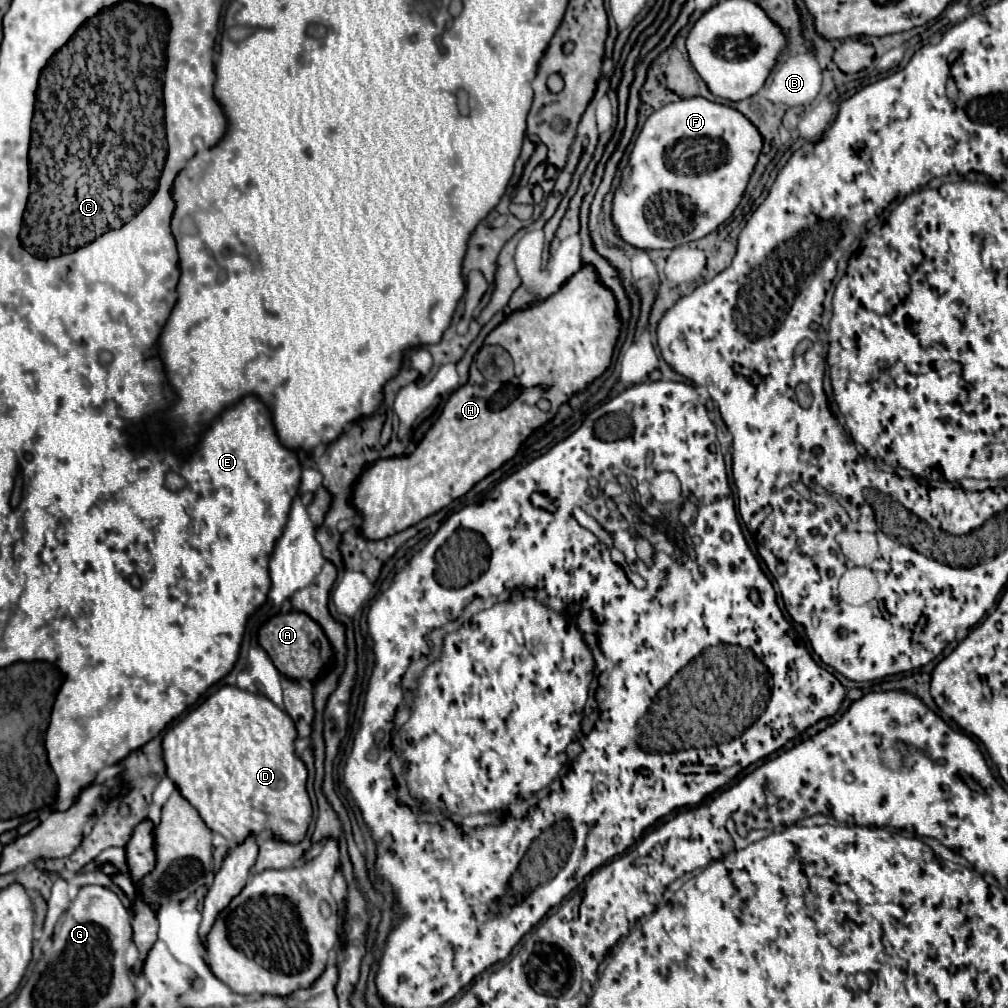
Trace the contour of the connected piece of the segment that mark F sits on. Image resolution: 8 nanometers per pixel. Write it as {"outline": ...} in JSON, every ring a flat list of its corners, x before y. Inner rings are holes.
{"outline":[[683,98,655,110,633,144,611,202,615,234,639,250,675,248,707,236,737,208,761,146,757,128,729,106]]}

